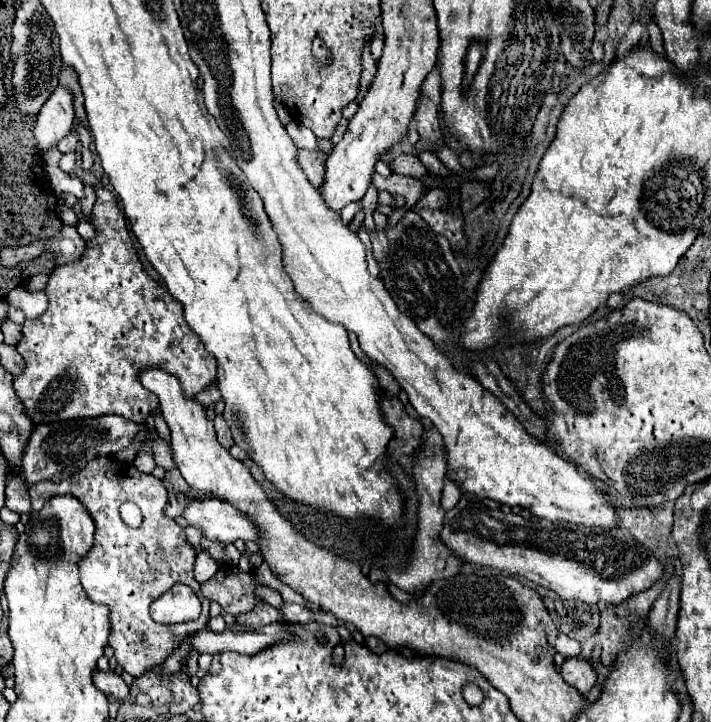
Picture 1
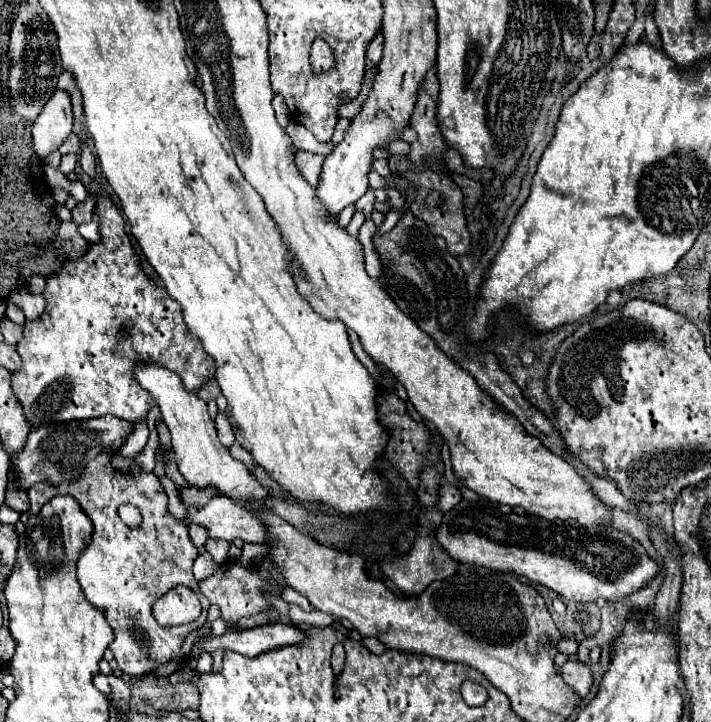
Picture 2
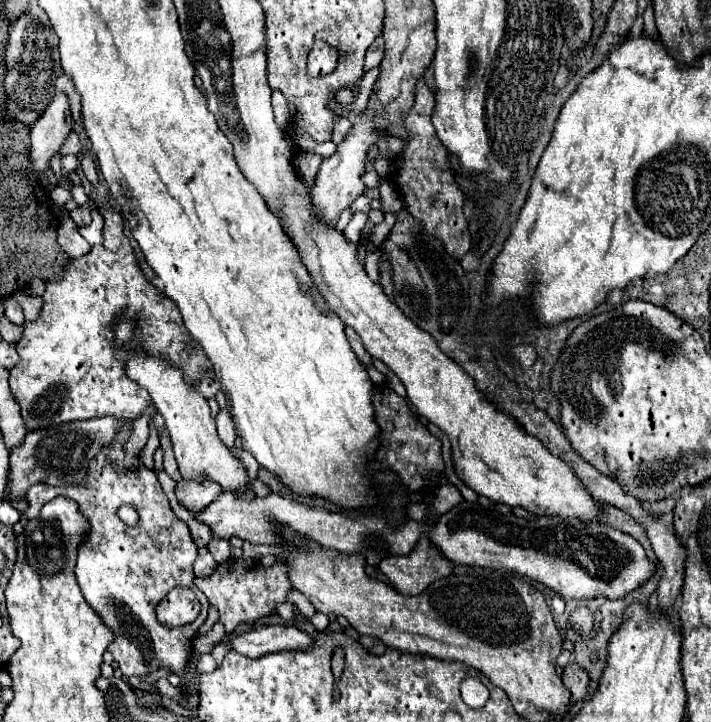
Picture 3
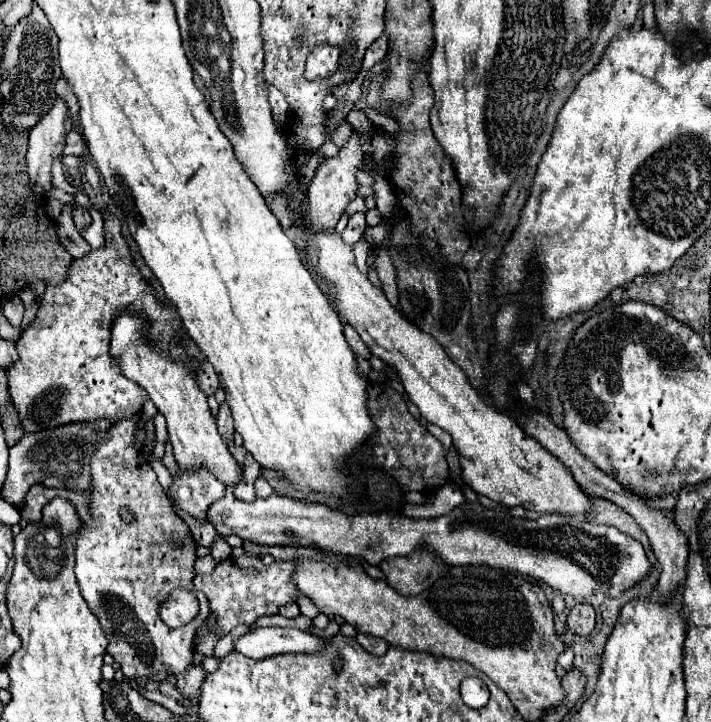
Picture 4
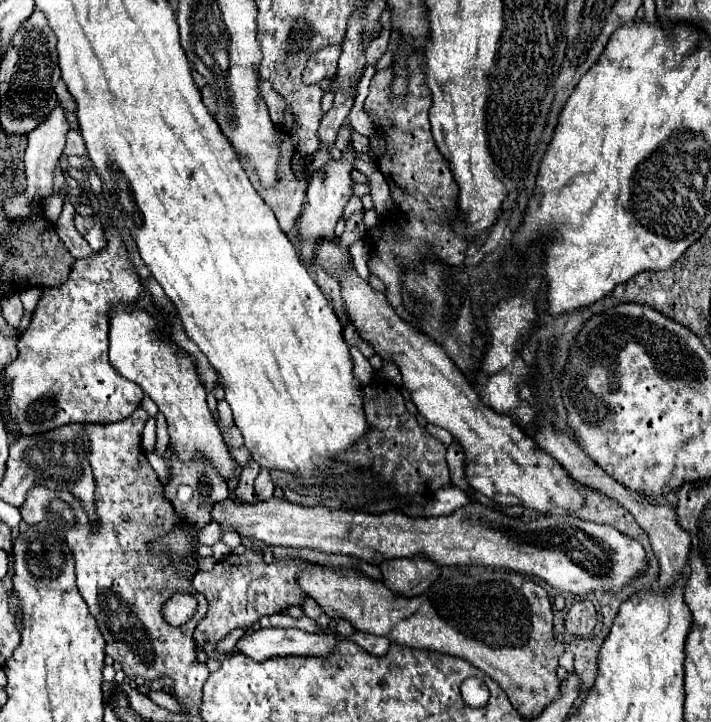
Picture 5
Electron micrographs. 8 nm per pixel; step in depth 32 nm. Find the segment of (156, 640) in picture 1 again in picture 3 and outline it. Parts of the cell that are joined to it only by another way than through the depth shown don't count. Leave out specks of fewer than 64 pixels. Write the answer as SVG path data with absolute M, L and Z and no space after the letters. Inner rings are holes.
M126 420L116 432L114 440L102 446L98 456L90 460L84 486L52 488L34 484L26 494L28 508L22 512L22 516L28 520L38 518L40 508L56 496L72 498L78 504L80 514L90 524L90 530L84 534L78 546L76 578L86 602L96 610L98 616L102 616L102 622L114 634L108 646L114 662L126 678L144 678L160 668L166 668L180 676L180 686L184 686L186 692L192 692L194 688L190 686L198 686L200 672L188 668L192 656L190 642L198 628L204 624L210 604L200 592L200 616L194 624L186 624L184 628L168 628L160 624L156 620L156 606L166 598L168 590L176 586L194 588L192 564L198 556L198 548L186 522L174 516L168 496L156 478L156 472L146 468L134 454L124 450L130 434L132 420ZM122 504L130 504L138 512L138 524L128 526L120 520L118 508Z

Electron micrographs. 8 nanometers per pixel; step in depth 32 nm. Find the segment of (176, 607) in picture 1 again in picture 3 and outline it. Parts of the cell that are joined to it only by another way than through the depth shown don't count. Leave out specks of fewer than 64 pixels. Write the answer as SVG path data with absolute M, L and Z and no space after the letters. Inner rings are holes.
M174 588L156 608L156 614L164 626L184 626L196 620L198 612L200 602L188 588Z

